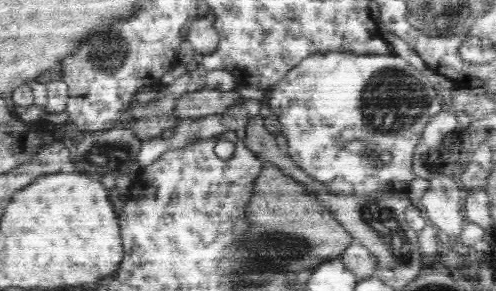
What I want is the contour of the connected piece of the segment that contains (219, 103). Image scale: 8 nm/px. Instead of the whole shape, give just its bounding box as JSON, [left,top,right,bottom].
[173,88,240,120]

